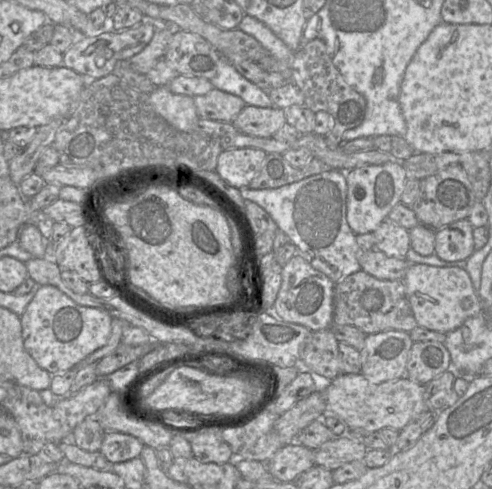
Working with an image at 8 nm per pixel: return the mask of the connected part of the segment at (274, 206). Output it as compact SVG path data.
M330 170L317 175L310 176L301 181L272 189L240 188L245 200L255 202L269 213L277 224L297 247L299 254L304 257L310 265L325 274L332 282L337 283L350 274L361 270L358 257L361 249L357 245L356 235L347 223L347 182L346 172Z

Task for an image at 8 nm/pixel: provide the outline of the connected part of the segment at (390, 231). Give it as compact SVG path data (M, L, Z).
M385 219L373 232L376 240L375 249L390 258L406 259L410 248L410 236L407 229Z

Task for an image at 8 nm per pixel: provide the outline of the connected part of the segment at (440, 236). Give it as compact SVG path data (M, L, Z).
M467 219L455 221L435 233L435 255L443 261L464 261L474 253L473 226Z

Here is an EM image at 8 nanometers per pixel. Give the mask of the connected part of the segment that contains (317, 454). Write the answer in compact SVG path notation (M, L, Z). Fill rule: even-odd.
M339 436L314 450L314 463L332 471L343 464L362 461L367 449L357 441Z

